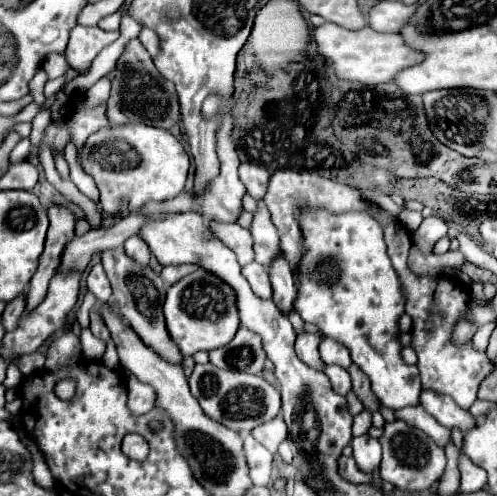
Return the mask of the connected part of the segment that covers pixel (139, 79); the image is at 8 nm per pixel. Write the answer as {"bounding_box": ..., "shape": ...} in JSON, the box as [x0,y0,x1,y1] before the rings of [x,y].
{"bounding_box":[109,39,179,129],"shape":[[[131,39],[117,59],[115,77],[111,85],[111,97],[109,97],[119,109],[129,117],[131,123],[145,123],[151,127],[171,129],[179,121],[179,103],[177,93],[171,81],[163,79],[159,71],[155,69],[151,55],[147,49],[139,43],[139,39]]]}

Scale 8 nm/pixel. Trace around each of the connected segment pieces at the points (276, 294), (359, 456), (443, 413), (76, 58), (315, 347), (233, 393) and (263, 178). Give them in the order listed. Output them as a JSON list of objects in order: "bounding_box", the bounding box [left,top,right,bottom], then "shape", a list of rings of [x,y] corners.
[{"bounding_box":[269,255,297,315],"shape":[[[283,255],[277,257],[269,267],[269,277],[273,283],[273,303],[277,309],[281,309],[281,313],[289,315],[293,311],[293,301],[297,299],[297,287],[291,267]]]},{"bounding_box":[351,433,381,473],"shape":[[[365,433],[365,435],[355,437],[351,441],[351,447],[353,447],[353,457],[355,457],[361,471],[371,473],[373,467],[377,467],[381,463],[381,443],[379,443],[379,439],[373,439]]]},{"bounding_box":[421,389,477,435],"shape":[[[423,389],[421,391],[421,405],[443,427],[447,427],[447,429],[459,429],[463,435],[465,435],[467,429],[473,429],[473,425],[477,425],[475,417],[469,411],[459,409],[447,395],[437,395],[433,391]]]},{"bounding_box":[65,25,119,75],"shape":[[[77,25],[71,31],[69,45],[67,45],[67,51],[65,51],[65,59],[67,59],[69,67],[77,69],[81,75],[87,75],[93,59],[101,53],[103,47],[113,43],[117,37],[119,37],[119,31],[107,33],[99,27]]]},{"bounding_box":[295,333,325,371],"shape":[[[301,333],[301,335],[297,335],[295,351],[303,363],[307,363],[309,367],[313,367],[317,371],[323,371],[325,363],[321,361],[321,355],[319,355],[319,341],[321,339],[313,333]]]},{"bounding_box":[189,363,281,433],"shape":[[[207,363],[207,365],[195,365],[189,377],[189,385],[193,397],[197,397],[205,415],[237,433],[251,433],[251,429],[255,429],[257,425],[275,419],[281,409],[279,389],[269,381],[265,381],[263,375],[251,375],[231,369],[225,371]]]},{"bounding_box":[239,163,271,201],"shape":[[[241,163],[239,175],[241,175],[241,181],[243,181],[247,193],[255,201],[261,201],[267,193],[267,183],[269,183],[269,177],[271,177],[269,171],[265,167],[259,167],[259,165],[253,165],[253,163]]]}]

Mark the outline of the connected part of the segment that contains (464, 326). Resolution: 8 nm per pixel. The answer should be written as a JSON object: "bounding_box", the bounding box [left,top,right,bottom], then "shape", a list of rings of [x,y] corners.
{"bounding_box":[455,321,475,343],"shape":[[[461,321],[461,325],[457,325],[457,331],[455,331],[455,341],[461,341],[461,343],[469,341],[473,337],[473,331],[475,329],[469,321]]]}

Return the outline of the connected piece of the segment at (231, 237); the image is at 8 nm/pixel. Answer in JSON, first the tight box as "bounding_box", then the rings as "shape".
{"bounding_box":[211,221,253,267],"shape":[[[211,221],[211,231],[221,243],[225,243],[237,255],[237,261],[241,267],[253,261],[253,237],[247,229],[243,229],[237,223]]]}

